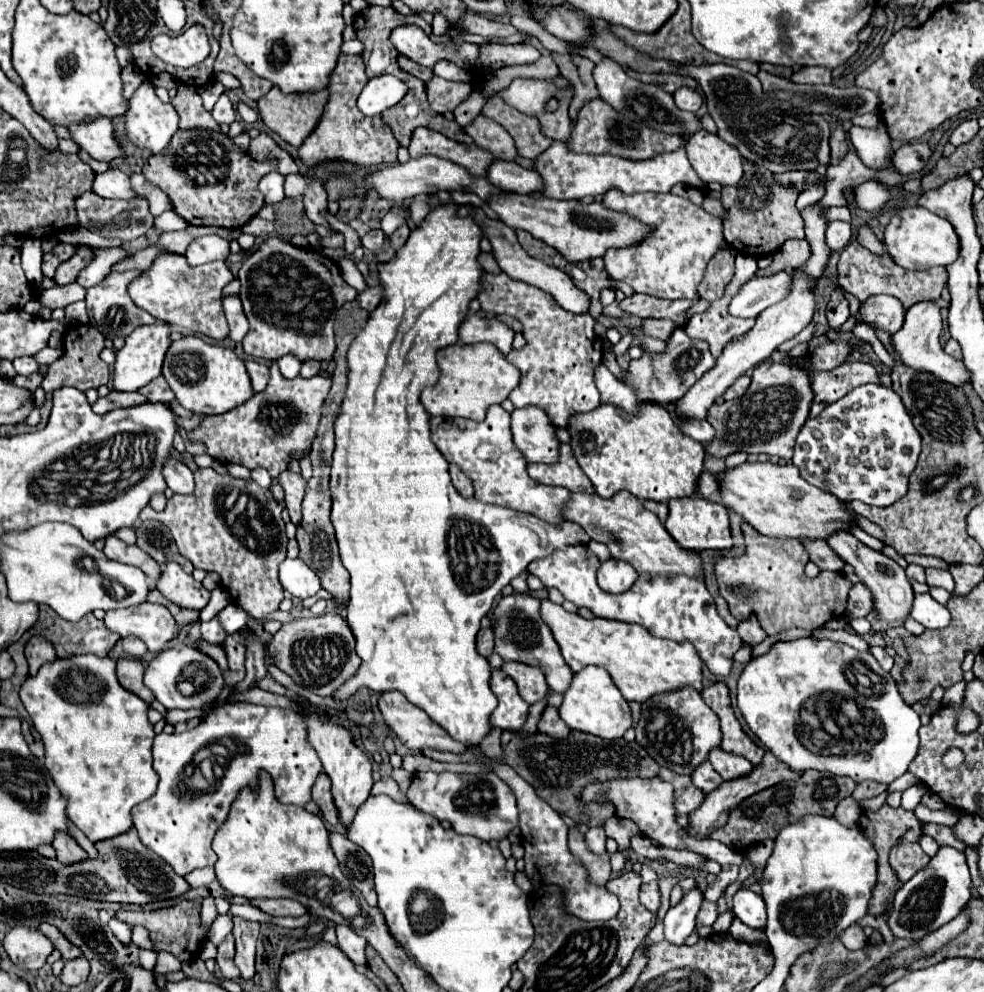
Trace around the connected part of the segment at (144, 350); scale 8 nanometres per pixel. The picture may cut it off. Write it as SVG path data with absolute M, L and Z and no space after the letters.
M157 319L153 325L139 325L131 335L125 337L125 345L117 351L117 361L113 365L113 389L117 391L137 391L155 377L161 375L163 357L171 345L171 325Z

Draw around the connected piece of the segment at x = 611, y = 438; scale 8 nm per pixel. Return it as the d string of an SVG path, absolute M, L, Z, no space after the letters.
M601 403L593 411L573 413L567 431L577 463L601 497L613 497L621 489L629 489L639 499L653 501L687 497L693 495L703 471L703 445L683 435L667 409L655 403L641 405L635 415Z

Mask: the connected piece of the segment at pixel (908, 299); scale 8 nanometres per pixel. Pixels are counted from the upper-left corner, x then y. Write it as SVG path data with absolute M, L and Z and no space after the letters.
M851 241L839 257L837 263L837 281L843 289L847 289L849 293L853 293L861 303L871 297L871 295L893 295L903 303L905 309L913 304L925 301L925 299L939 299L943 287L947 285L947 271L941 267L933 267L933 269L925 269L925 271L909 271L899 267L889 253L883 255L875 255L869 249L865 249L863 245L859 245L857 241Z

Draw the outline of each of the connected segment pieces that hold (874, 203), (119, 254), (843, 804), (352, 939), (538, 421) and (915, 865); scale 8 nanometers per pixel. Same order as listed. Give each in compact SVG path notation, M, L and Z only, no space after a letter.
M867 181L855 187L855 197L857 197L857 205L865 211L877 211L891 199L889 187L877 181Z
M107 247L107 249L113 249L113 253L109 253L109 251L97 251L97 253L95 253L95 259L79 273L77 283L79 283L81 287L89 289L89 287L97 285L103 277L109 275L113 263L117 263L117 261L123 259L123 257L127 257L127 253L125 253L121 247Z
M851 797L841 799L837 809L835 809L835 813L833 813L833 819L837 819L841 825L847 825L847 827L857 825L859 817L861 817L861 809L859 809L859 805Z
M337 925L337 945L355 965L367 965L367 955L365 955L367 941L357 933L353 933L349 925Z
M523 407L511 413L511 431L517 449L531 463L557 461L557 437L553 423L545 417L543 409Z
M909 841L897 843L889 855L889 863L901 881L913 877L913 873L923 869L929 863L929 859L931 857L919 847L919 843L909 843Z

